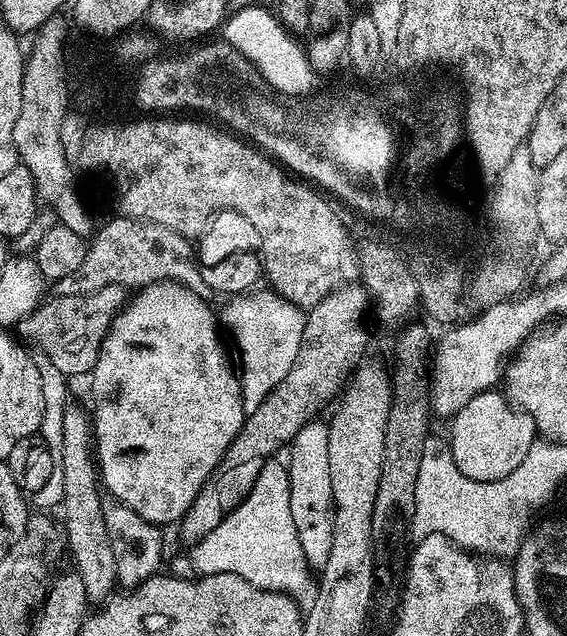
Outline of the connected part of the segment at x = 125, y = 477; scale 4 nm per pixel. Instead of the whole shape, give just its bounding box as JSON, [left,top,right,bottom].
[89,280,245,526]

